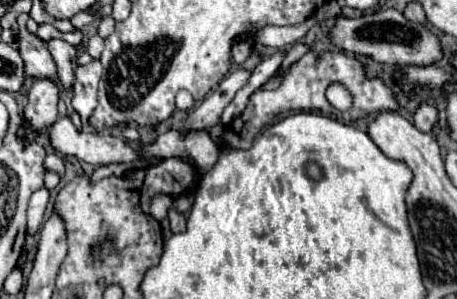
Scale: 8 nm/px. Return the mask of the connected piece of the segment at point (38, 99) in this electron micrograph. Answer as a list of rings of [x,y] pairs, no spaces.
[[[36,79],[28,91],[28,103],[24,107],[24,119],[28,125],[22,127],[22,135],[32,139],[34,131],[50,127],[58,119],[56,103],[60,97],[60,87],[52,79]]]

